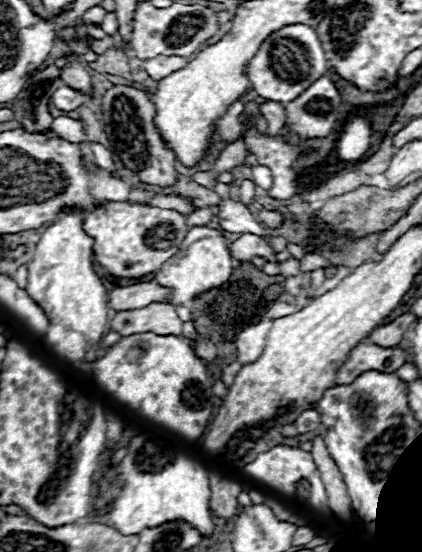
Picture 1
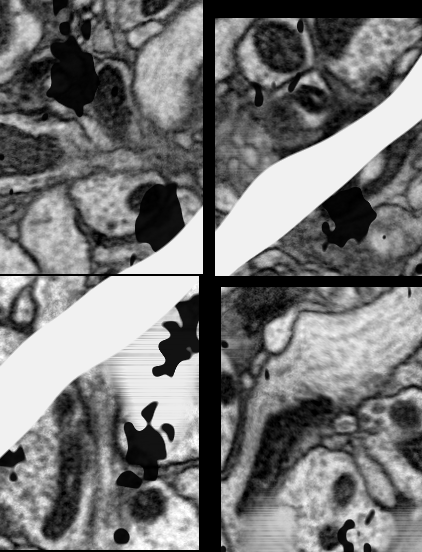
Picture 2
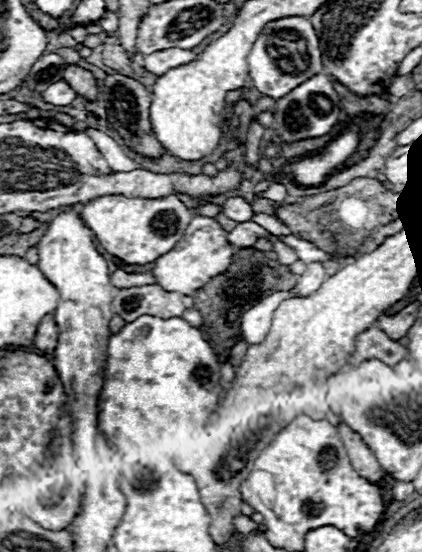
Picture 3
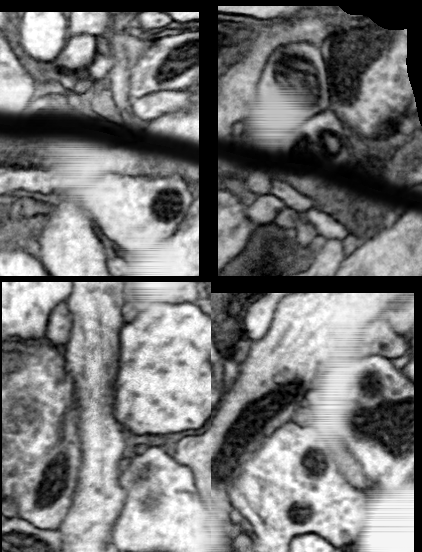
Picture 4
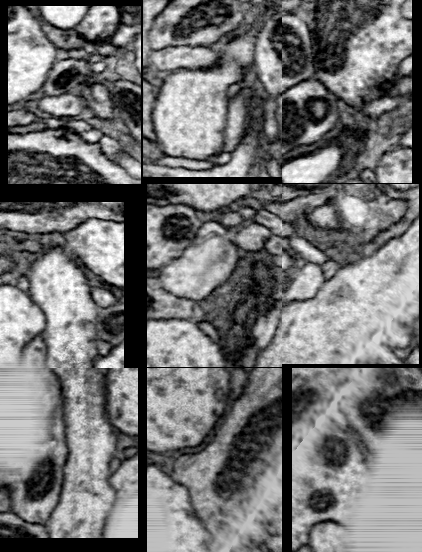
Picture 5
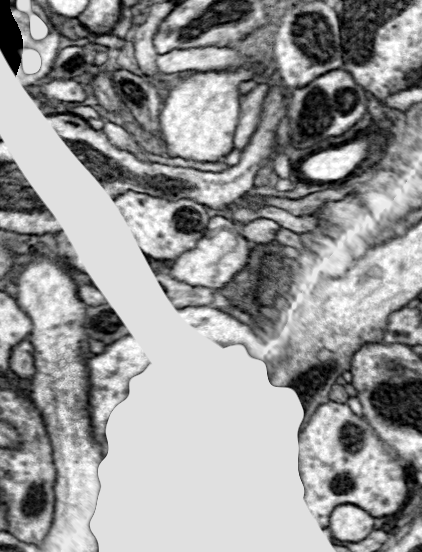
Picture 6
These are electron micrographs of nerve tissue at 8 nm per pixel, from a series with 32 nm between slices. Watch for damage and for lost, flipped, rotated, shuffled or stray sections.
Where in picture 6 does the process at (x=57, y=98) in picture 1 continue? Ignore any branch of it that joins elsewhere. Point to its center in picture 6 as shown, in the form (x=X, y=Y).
(x=59, y=91)

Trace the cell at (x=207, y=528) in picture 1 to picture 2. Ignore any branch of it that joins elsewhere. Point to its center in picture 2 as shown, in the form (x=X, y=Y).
(x=163, y=534)

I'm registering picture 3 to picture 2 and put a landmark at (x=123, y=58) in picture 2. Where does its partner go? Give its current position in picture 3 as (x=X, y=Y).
(x=139, y=79)

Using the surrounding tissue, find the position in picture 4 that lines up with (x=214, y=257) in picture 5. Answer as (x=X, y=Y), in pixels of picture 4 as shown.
(x=225, y=233)

